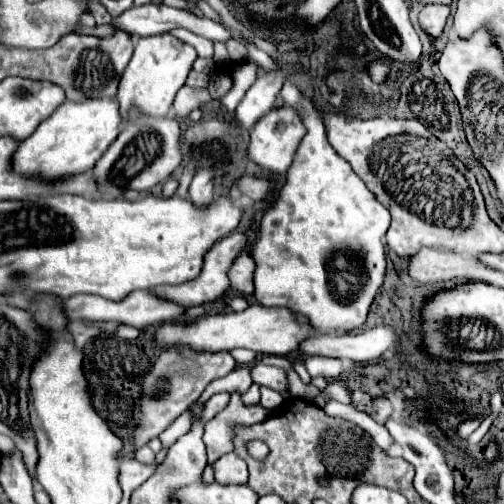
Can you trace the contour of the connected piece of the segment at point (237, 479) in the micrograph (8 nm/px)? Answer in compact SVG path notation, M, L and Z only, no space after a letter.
M234 452L222 456L212 466L216 468L214 478L218 482L222 482L222 484L248 484L246 462L242 458L238 458Z

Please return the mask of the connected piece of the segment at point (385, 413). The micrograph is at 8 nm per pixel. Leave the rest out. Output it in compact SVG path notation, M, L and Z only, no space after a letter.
M380 396L380 398L374 398L372 400L372 418L378 422L378 424L386 424L386 420L390 418L392 414L392 404L386 396Z

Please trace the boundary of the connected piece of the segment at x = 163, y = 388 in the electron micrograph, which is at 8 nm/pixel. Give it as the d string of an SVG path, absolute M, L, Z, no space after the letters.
M172 348L166 354L162 352L154 362L152 370L142 378L142 396L140 396L140 418L138 426L132 432L132 442L136 448L148 444L148 440L156 438L164 432L184 410L190 408L192 402L200 398L206 386L214 378L222 378L234 370L234 358L230 352L218 354L194 354L186 348Z

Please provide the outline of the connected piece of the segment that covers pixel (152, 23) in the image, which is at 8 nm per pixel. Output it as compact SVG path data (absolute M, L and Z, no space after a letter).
M144 4L138 8L132 6L118 18L112 18L112 28L114 32L130 32L134 36L152 36L164 34L172 28L188 28L190 32L210 40L226 42L230 38L228 30L222 24L216 24L210 18L198 18L196 14L188 14L186 10L170 8L166 4Z

